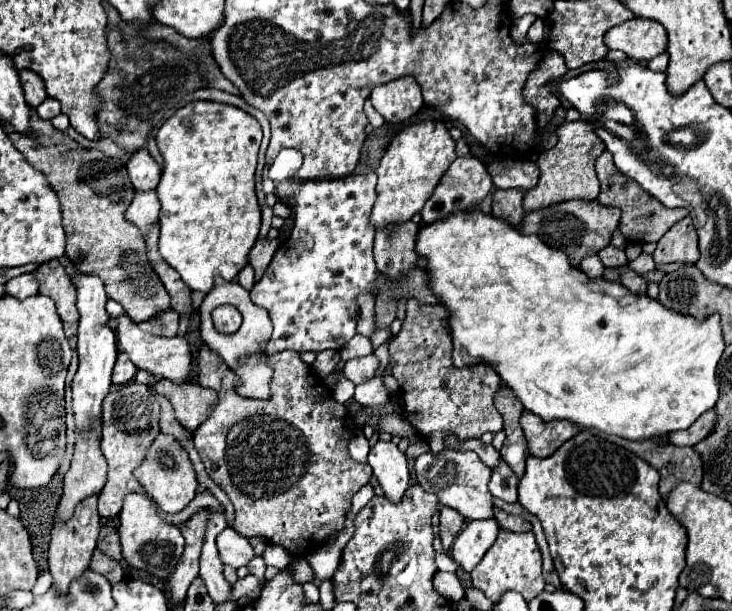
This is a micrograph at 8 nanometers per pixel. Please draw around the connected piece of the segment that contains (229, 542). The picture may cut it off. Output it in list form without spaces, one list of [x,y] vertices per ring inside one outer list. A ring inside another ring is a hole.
[[[231,527],[223,529],[217,535],[217,551],[219,551],[219,559],[225,565],[231,565],[235,569],[247,565],[255,557],[249,541],[245,537],[241,537],[237,531],[233,531]]]

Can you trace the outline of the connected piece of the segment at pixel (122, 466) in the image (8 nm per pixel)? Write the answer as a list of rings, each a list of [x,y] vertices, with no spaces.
[[[129,383],[111,391],[103,401],[103,437],[101,451],[107,459],[107,483],[99,495],[99,515],[101,517],[117,517],[123,499],[129,493],[143,493],[143,487],[133,477],[133,469],[141,465],[147,449],[161,433],[159,429],[159,403],[149,391],[147,385]]]

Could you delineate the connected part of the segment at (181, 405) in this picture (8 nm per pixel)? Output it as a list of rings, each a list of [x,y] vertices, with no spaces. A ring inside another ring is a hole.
[[[161,379],[155,383],[155,391],[169,399],[177,421],[189,431],[197,429],[205,421],[209,407],[217,403],[217,395],[197,383],[173,383],[169,379]]]

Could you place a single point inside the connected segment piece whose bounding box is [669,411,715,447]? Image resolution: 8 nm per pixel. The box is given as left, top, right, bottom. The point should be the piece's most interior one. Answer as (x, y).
(704, 426)

